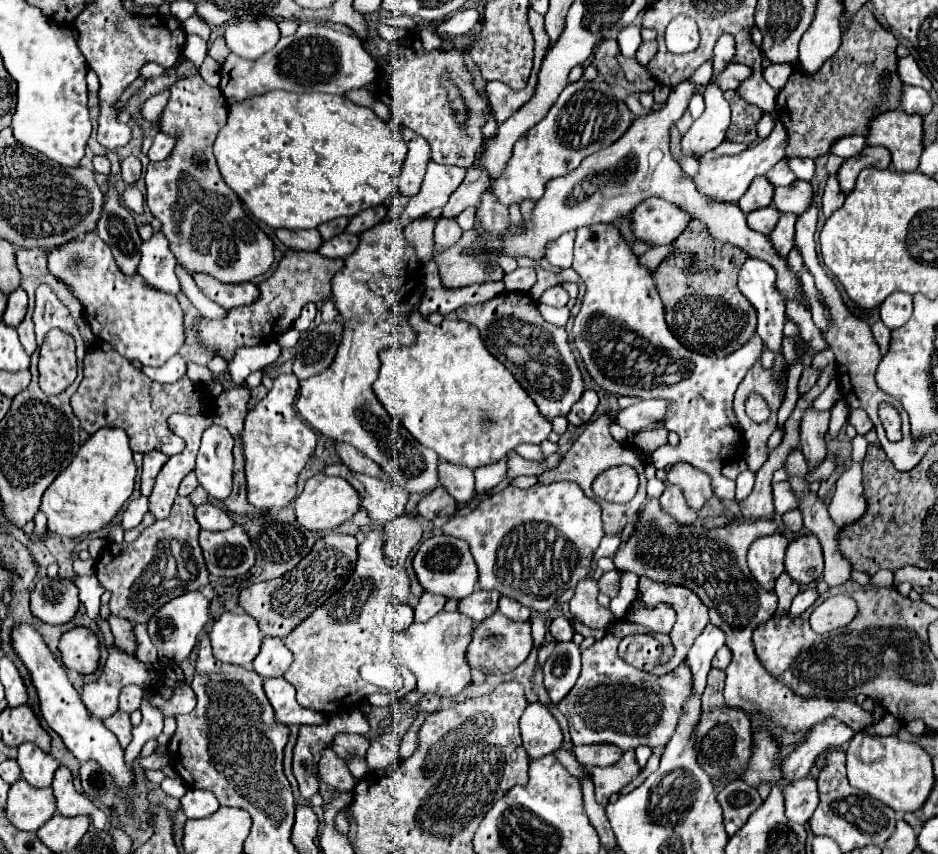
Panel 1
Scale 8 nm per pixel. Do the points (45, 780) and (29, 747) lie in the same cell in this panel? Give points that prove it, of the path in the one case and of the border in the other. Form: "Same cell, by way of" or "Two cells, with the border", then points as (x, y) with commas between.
Same cell, by way of (43, 779), (25, 761)

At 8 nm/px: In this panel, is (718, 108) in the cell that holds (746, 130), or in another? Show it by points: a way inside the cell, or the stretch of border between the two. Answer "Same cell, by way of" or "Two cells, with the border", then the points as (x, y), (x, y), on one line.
Two cells, with the border (723, 92), (724, 98), (730, 103), (731, 108), (731, 124), (728, 128), (725, 140)

